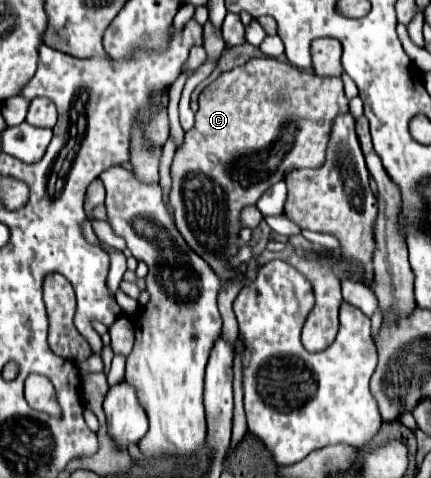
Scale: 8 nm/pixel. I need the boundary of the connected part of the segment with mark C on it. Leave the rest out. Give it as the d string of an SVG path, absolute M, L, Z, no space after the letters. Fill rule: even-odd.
M251 58L245 66L223 72L201 92L195 126L185 132L185 140L173 156L173 184L169 190L169 202L173 206L175 226L183 234L187 244L215 270L215 274L225 280L219 292L219 312L223 318L223 336L231 344L235 344L239 332L237 318L233 314L233 300L245 286L243 280L231 280L241 274L235 266L231 266L231 258L237 256L239 244L243 244L243 240L239 238L241 210L253 206L265 190L283 180L291 170L323 166L327 142L331 136L331 122L335 122L339 114L347 112L349 100L343 92L341 78L321 78L313 72L303 72L275 58Z

